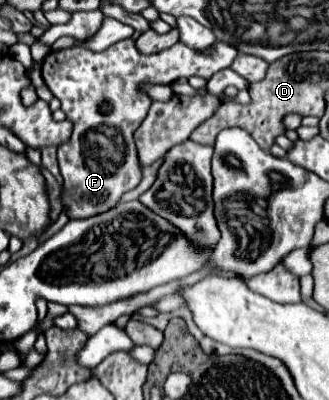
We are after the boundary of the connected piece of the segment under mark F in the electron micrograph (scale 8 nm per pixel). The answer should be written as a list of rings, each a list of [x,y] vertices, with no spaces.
[[[123,39],[111,45],[109,49],[101,53],[93,53],[83,47],[71,47],[71,49],[61,49],[61,51],[51,51],[41,67],[43,67],[43,79],[49,91],[61,101],[61,109],[65,111],[67,119],[73,121],[73,135],[69,139],[69,145],[61,145],[57,149],[57,159],[59,159],[59,169],[65,179],[63,183],[63,205],[67,207],[67,213],[71,219],[85,219],[97,213],[103,213],[117,205],[119,197],[133,189],[141,181],[141,167],[137,161],[137,151],[133,143],[133,131],[143,123],[147,117],[151,99],[147,95],[137,91],[139,83],[173,83],[175,79],[181,77],[191,77],[199,75],[203,79],[209,79],[213,73],[229,67],[233,59],[237,57],[237,49],[231,45],[217,41],[213,45],[213,51],[209,53],[193,53],[185,43],[175,43],[173,47],[157,53],[157,55],[143,55],[137,51],[133,39]]]

